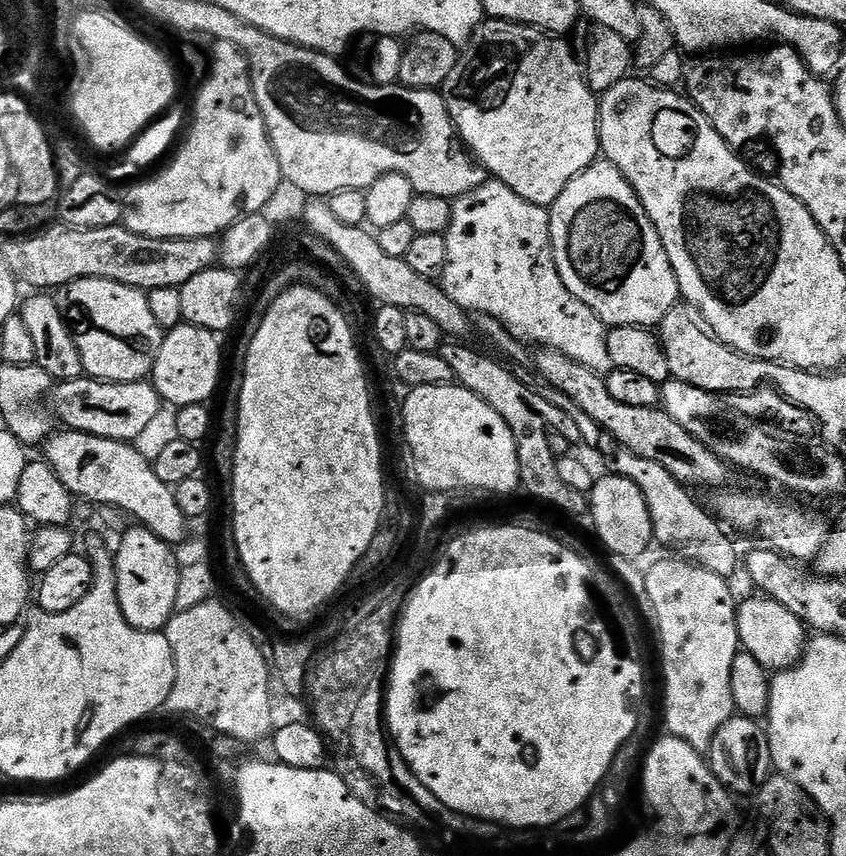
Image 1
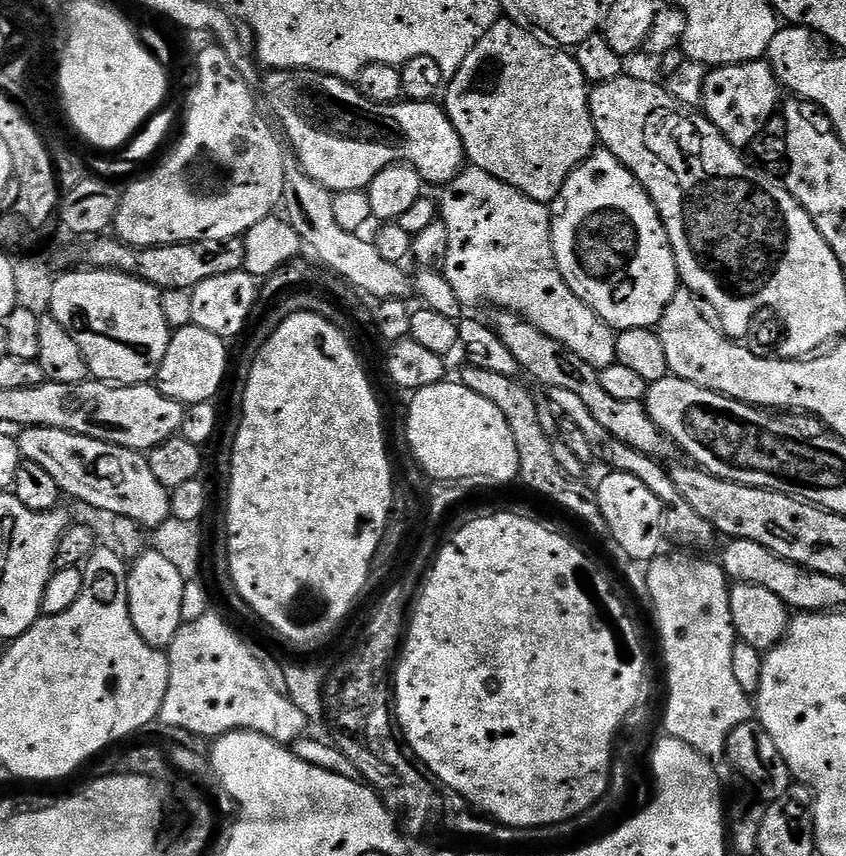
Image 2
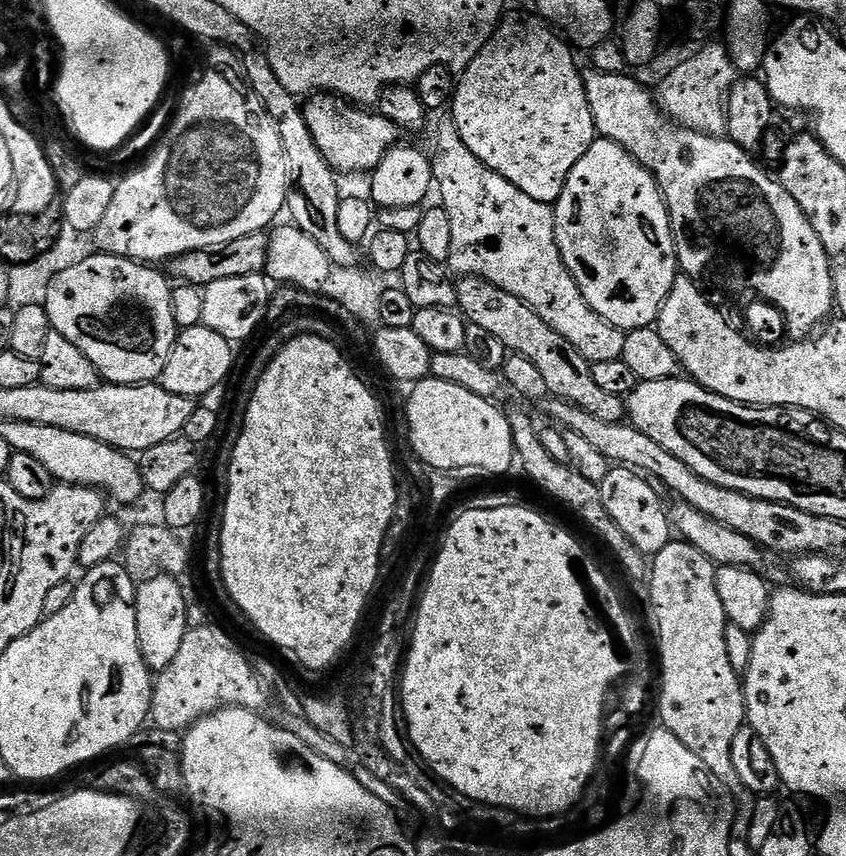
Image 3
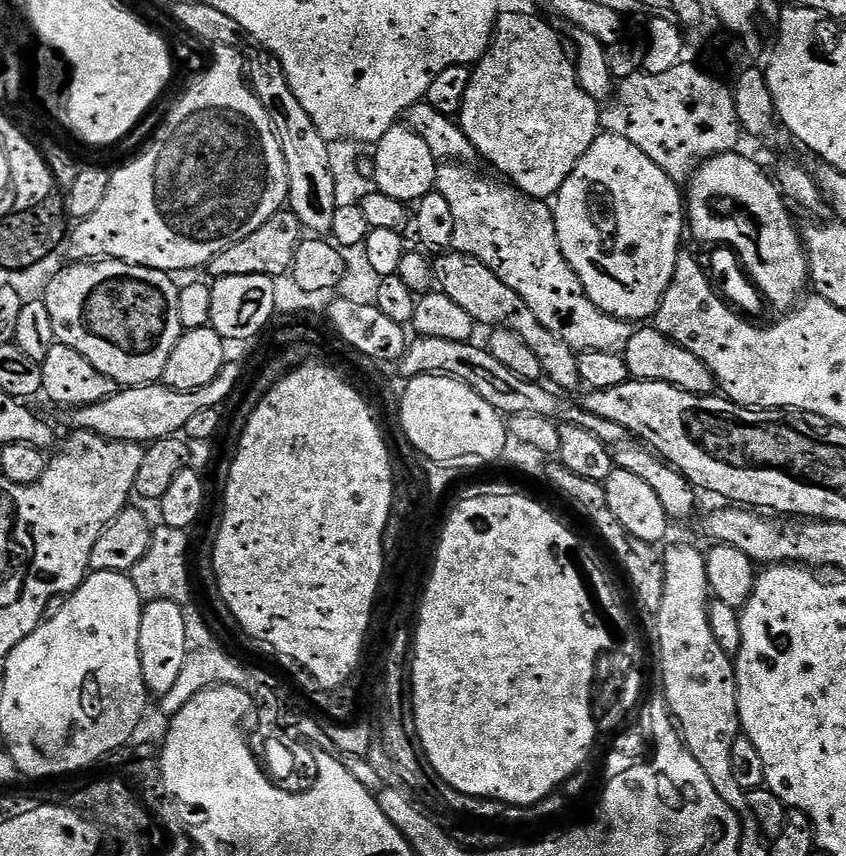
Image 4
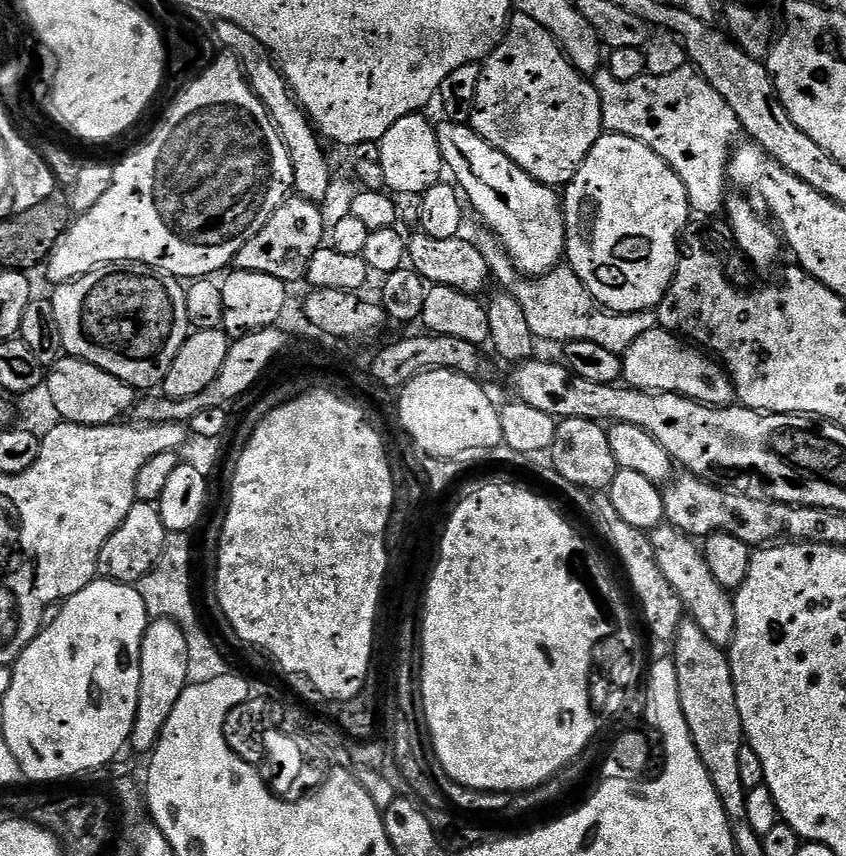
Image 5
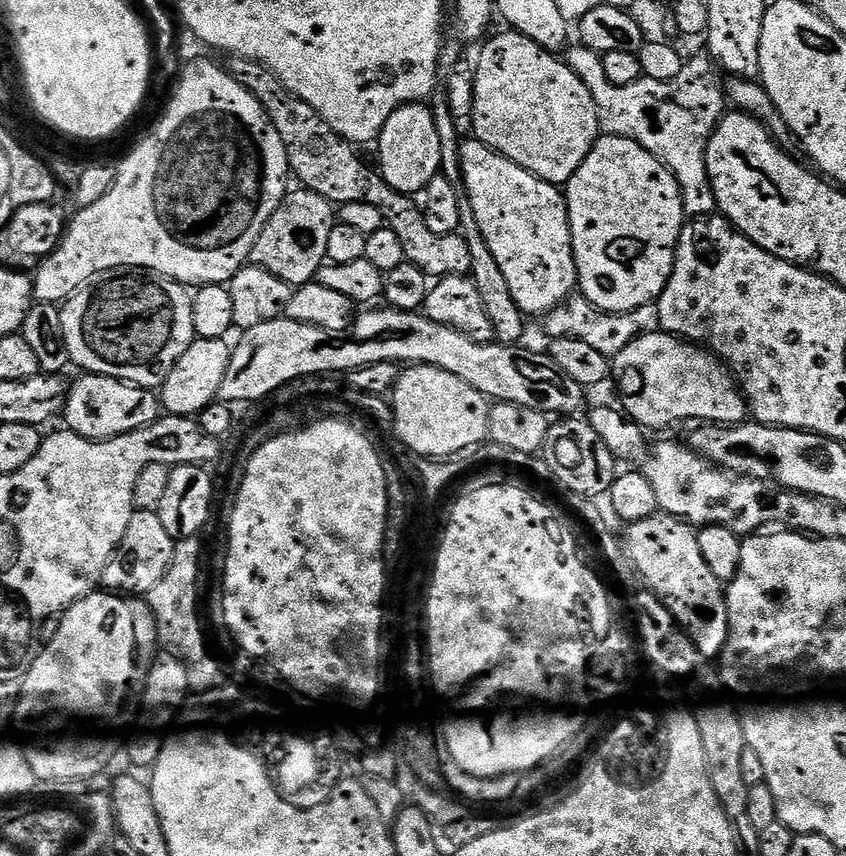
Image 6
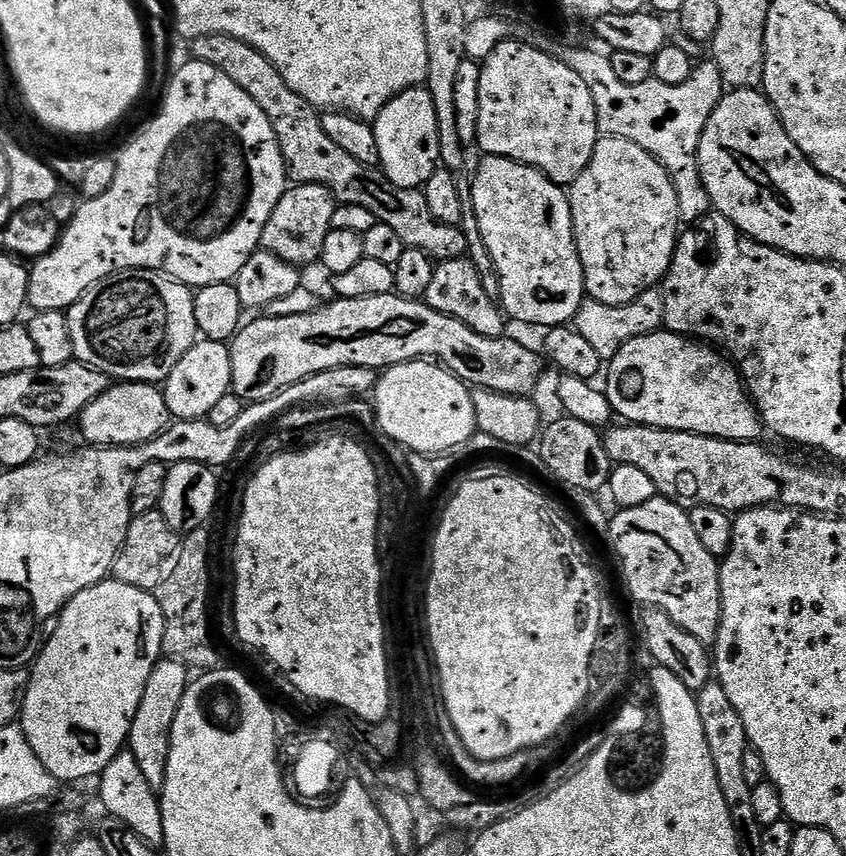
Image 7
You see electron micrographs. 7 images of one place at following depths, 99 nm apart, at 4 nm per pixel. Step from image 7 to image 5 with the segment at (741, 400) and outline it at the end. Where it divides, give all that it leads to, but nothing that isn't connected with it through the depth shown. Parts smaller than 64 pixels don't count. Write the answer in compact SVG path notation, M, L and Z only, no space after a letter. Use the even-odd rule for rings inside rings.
M657 326L642 334L634 346L626 349L622 359L623 383L640 392L669 392L675 396L685 396L688 400L697 400L699 404L710 404L713 408L726 408L737 403L736 387L723 367L711 355L685 342L675 332Z

